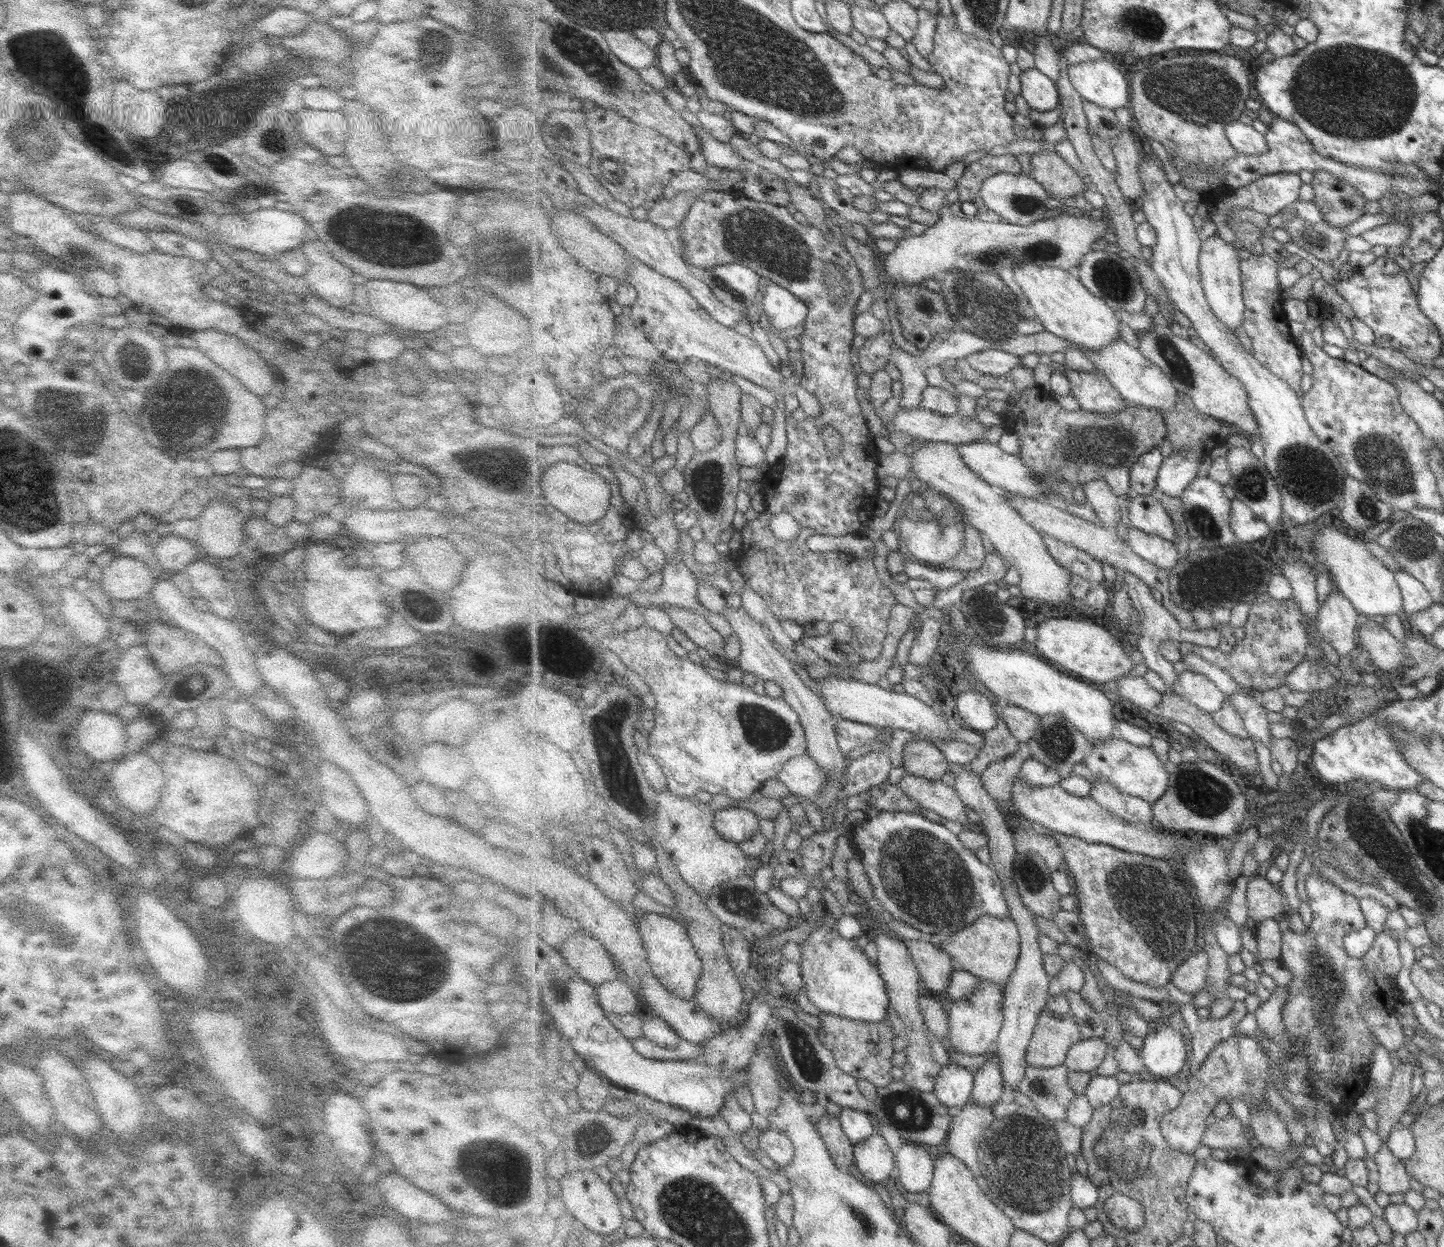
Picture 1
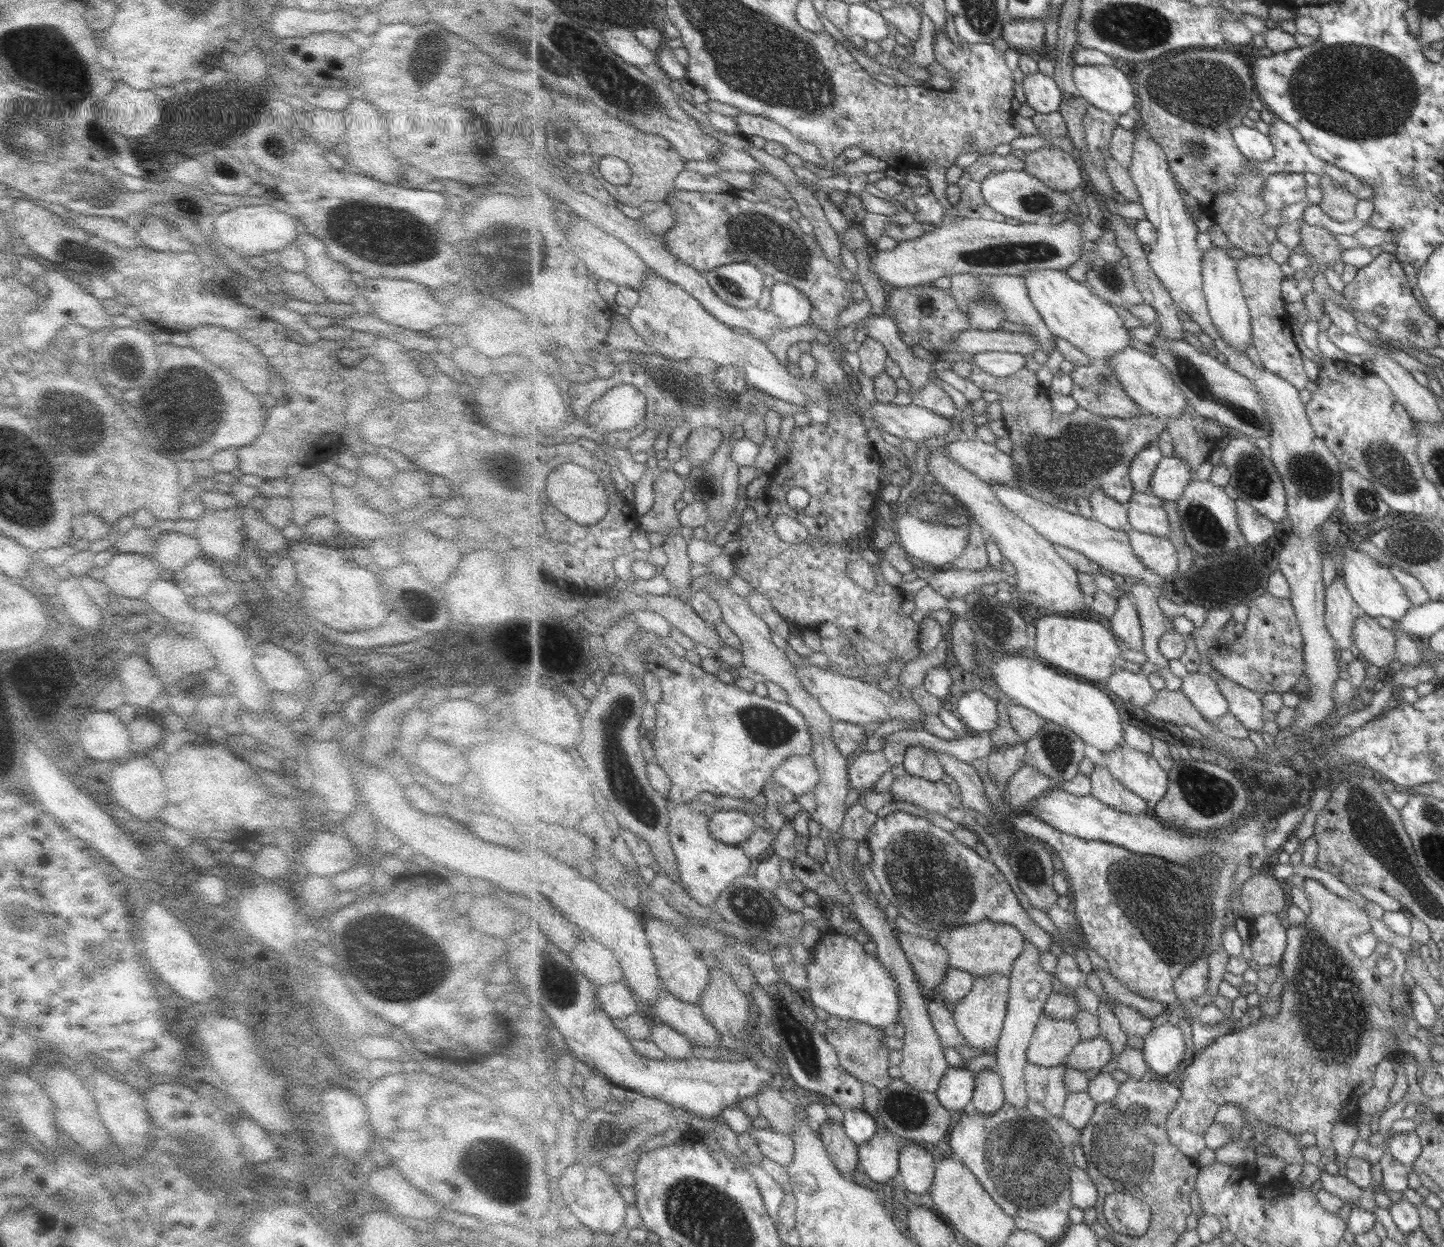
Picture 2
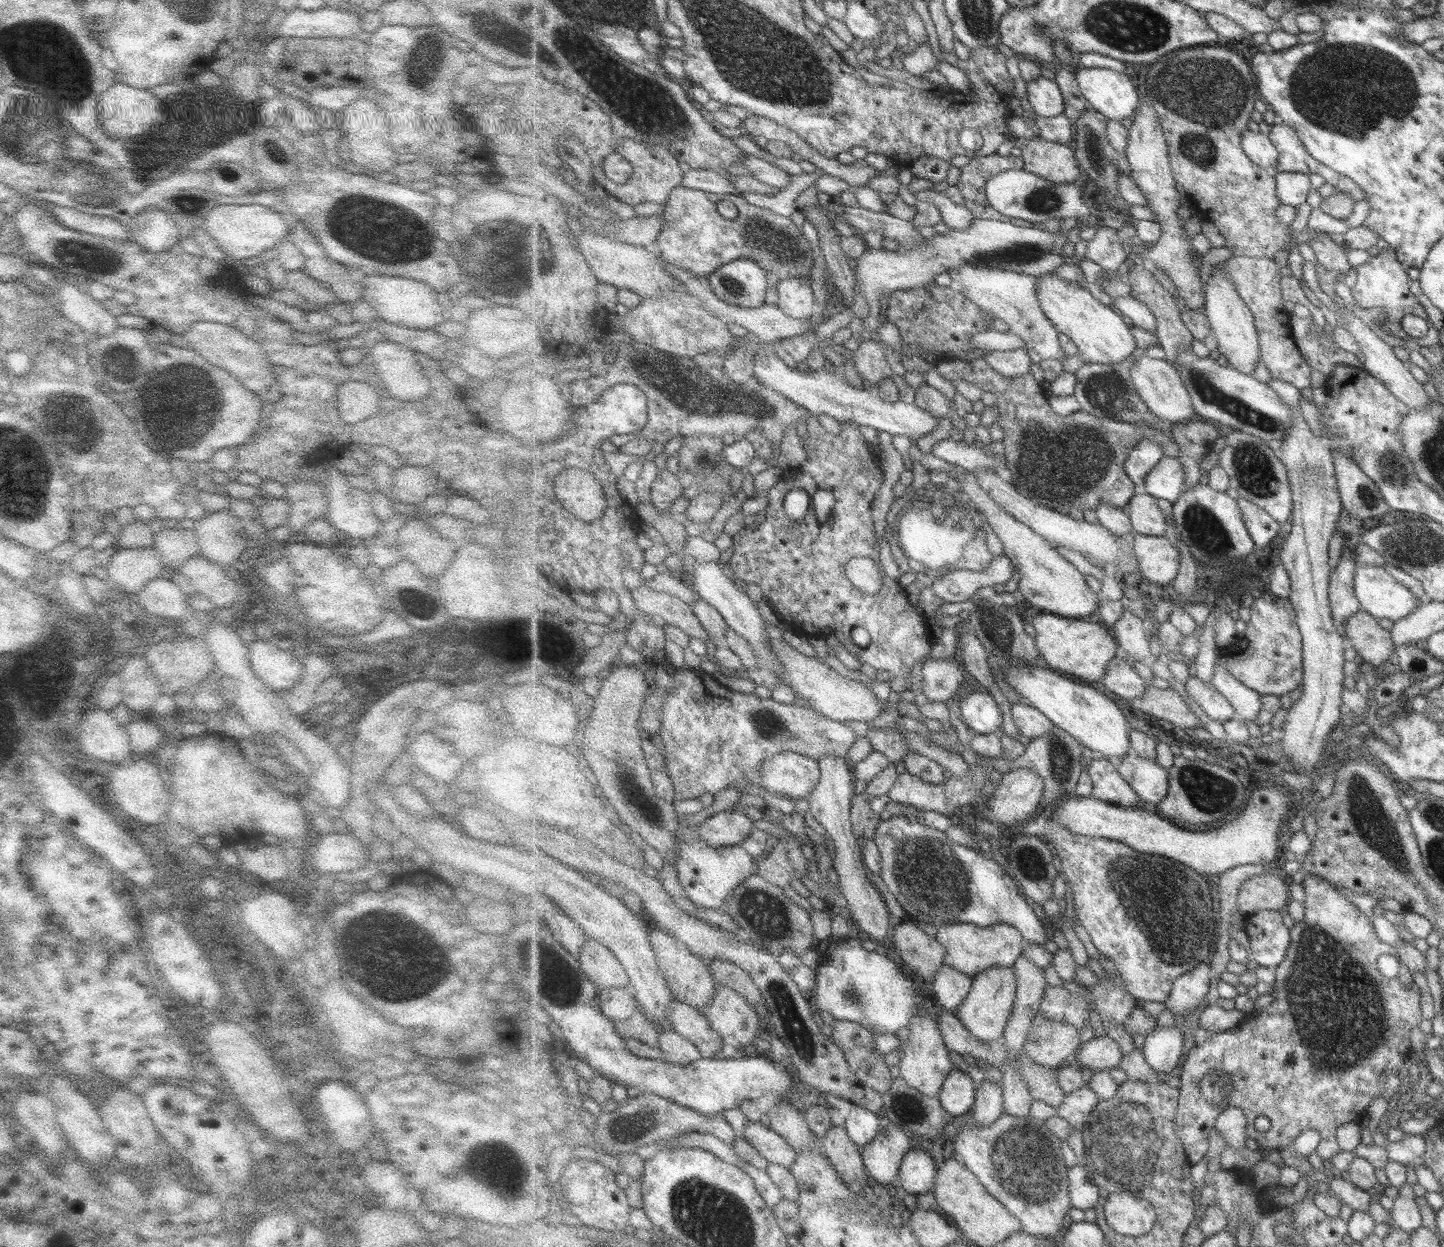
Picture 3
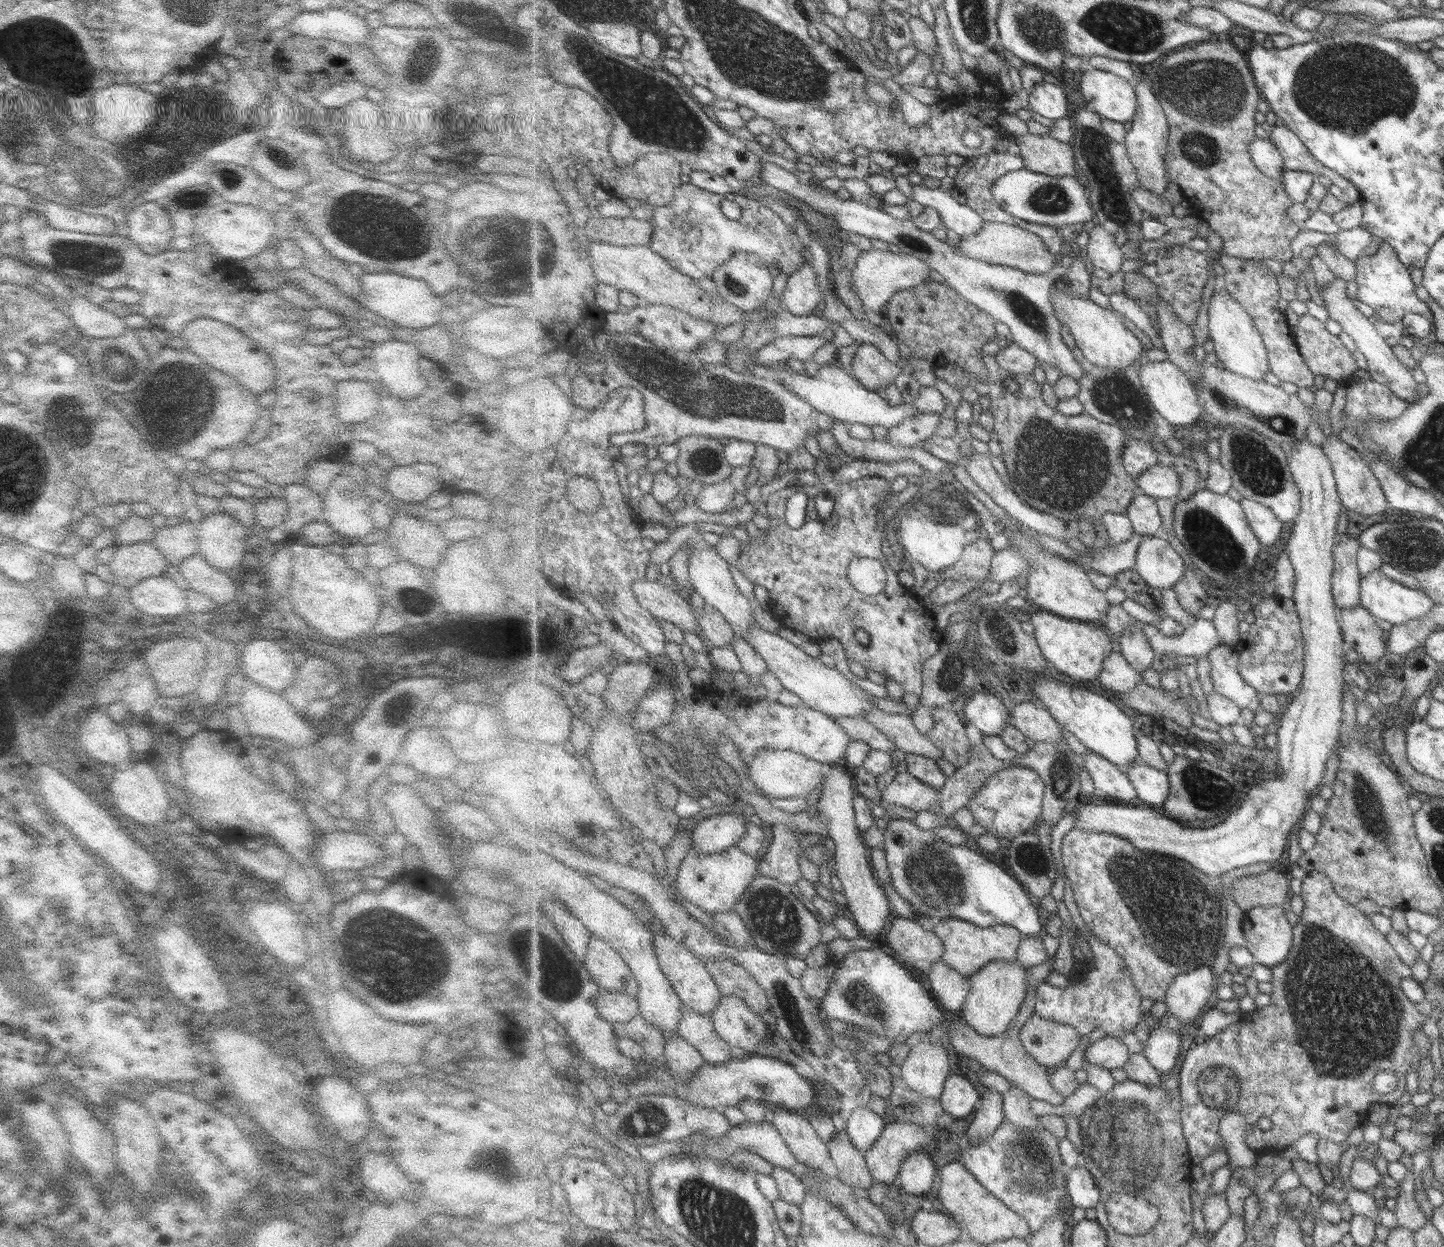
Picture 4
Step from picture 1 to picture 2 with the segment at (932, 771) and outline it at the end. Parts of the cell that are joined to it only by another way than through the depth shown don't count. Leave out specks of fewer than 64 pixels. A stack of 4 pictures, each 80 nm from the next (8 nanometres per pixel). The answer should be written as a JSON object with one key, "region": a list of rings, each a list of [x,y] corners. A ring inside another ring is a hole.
{"region":[[[924,746],[909,747],[903,756],[903,765],[907,773],[925,780],[937,782],[947,775],[936,751]]]}

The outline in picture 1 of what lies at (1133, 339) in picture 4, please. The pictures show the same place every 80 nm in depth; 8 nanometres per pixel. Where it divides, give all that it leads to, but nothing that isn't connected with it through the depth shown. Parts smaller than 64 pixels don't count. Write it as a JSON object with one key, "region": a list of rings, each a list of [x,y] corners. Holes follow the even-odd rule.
{"region":[[[1022,262],[1012,271],[1014,282],[1027,297],[1035,318],[1044,330],[1071,342],[1085,350],[1103,350],[1119,341],[1119,314],[1103,297],[1095,296],[1090,288],[1079,280],[1076,273],[1066,269]]]}

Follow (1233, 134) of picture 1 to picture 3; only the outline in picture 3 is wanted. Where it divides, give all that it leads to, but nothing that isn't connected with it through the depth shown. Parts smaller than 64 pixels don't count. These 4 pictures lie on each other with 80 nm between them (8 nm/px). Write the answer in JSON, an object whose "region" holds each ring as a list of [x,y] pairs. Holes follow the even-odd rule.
{"region":[[[1248,131],[1243,135],[1242,147],[1246,149],[1247,156],[1254,161],[1255,164],[1272,171],[1279,172],[1279,153],[1278,148],[1270,136],[1260,134],[1260,132]]]}

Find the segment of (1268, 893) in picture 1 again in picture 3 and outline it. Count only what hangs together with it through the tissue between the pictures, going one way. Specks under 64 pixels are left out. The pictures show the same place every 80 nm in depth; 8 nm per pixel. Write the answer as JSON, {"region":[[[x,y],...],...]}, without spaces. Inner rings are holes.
{"region":[[[1272,867],[1241,886],[1238,910],[1245,916],[1262,910],[1284,911],[1290,901],[1288,879]]]}

